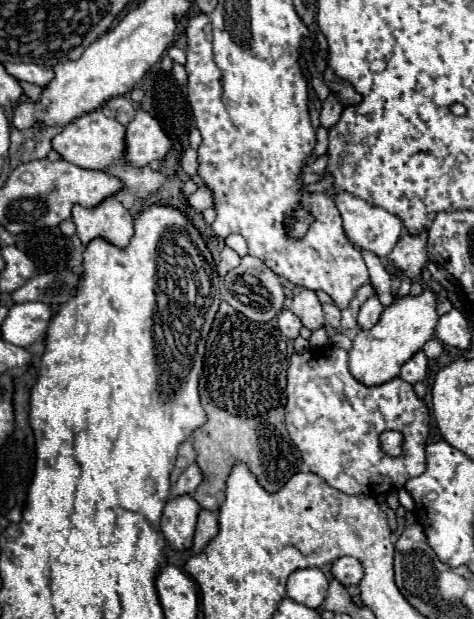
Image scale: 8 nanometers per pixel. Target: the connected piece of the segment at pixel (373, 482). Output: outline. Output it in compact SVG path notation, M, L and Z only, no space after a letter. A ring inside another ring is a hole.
M336 346L306 348L304 352L292 352L286 380L286 428L294 446L302 452L302 460L306 462L310 472L326 480L328 486L344 494L366 494L378 498L382 494L388 494L390 490L402 488L406 480L420 476L426 470L424 446L428 438L430 416L424 400L416 396L412 384L404 382L402 378L392 378L380 386L364 386L348 370L348 352ZM384 430L398 430L404 434L404 456L390 458L382 452L378 436Z

